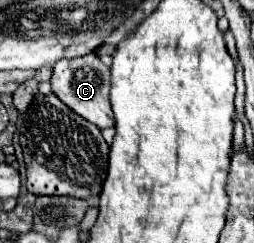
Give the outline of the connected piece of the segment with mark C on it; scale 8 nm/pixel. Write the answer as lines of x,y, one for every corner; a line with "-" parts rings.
86,54
82,58
56,62
54,74
52,74
52,92
62,102
66,102
70,110
74,110
78,116
86,118
88,122
96,124
98,128
114,126
114,114
112,114
110,100
108,100
110,68
104,66
96,54

